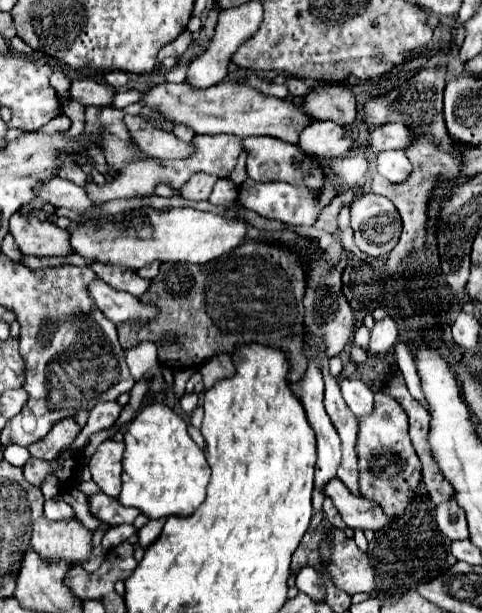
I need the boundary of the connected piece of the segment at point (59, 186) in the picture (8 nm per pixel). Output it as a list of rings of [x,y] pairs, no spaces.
[[[53,177],[49,183],[39,185],[39,189],[35,189],[37,197],[49,201],[55,207],[65,207],[77,213],[85,213],[87,209],[93,207],[93,201],[89,199],[89,195],[85,193],[83,187],[77,187],[75,183],[61,179],[61,177]]]

